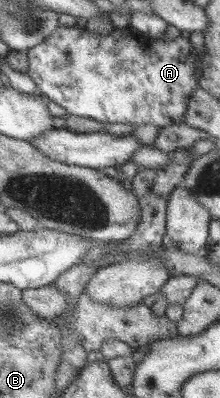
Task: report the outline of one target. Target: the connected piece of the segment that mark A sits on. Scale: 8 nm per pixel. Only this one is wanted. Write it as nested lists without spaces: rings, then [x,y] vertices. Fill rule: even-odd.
[[[60,25],[51,36],[25,52],[29,62],[27,74],[41,94],[76,117],[92,118],[104,123],[132,124],[134,129],[142,124],[153,124],[161,129],[184,123],[190,96],[195,89],[200,90],[198,78],[202,72],[194,67],[199,60],[197,51],[193,50],[186,37],[165,41],[164,33],[151,38],[133,27],[126,27],[125,30],[128,31],[125,39],[115,39],[111,33],[99,36],[89,33],[86,28],[78,29],[77,25],[70,28]]]

